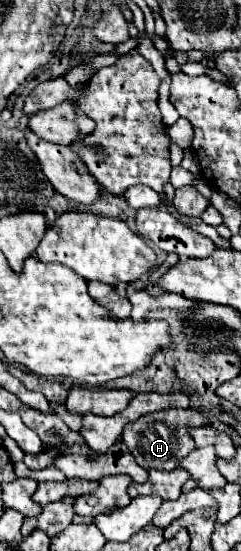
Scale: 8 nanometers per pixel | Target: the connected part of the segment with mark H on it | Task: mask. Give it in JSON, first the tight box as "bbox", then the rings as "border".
{"bbox":[123,409,207,471],"border":[[[167,409],[159,415],[145,415],[123,429],[123,441],[137,459],[137,463],[145,469],[157,471],[173,471],[179,467],[181,457],[187,457],[195,449],[195,441],[189,435],[189,427],[207,425],[207,417],[203,417],[197,409]]]}

